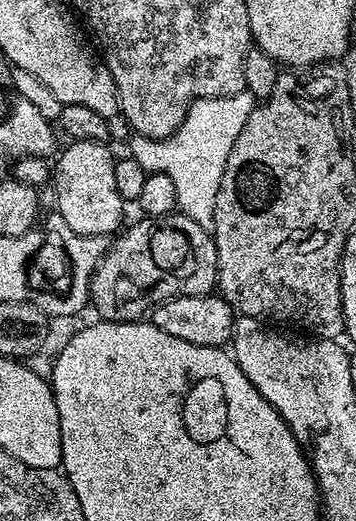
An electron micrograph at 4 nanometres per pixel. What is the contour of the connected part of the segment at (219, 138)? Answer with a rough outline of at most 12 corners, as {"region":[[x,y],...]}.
{"region":[[245,89],[198,98],[180,128],[131,137],[129,157],[166,174],[178,210],[213,227],[216,192],[240,128]]}

